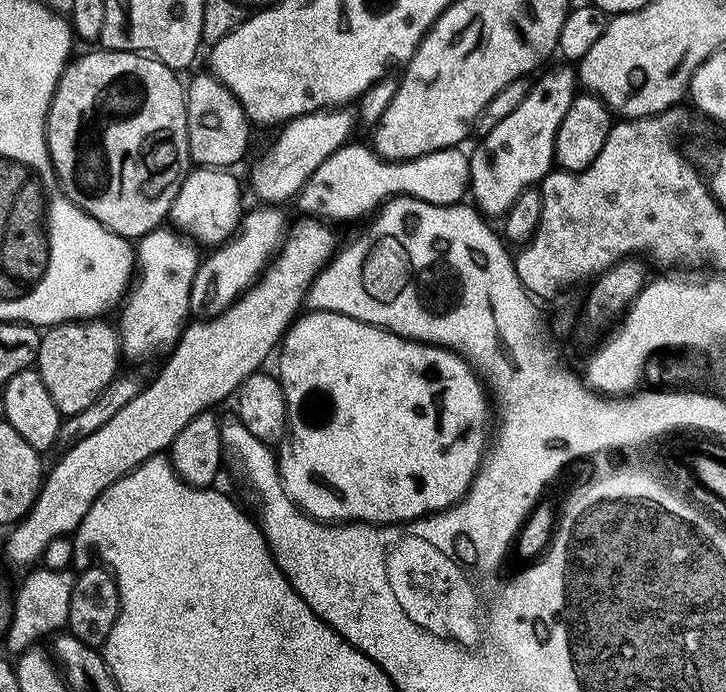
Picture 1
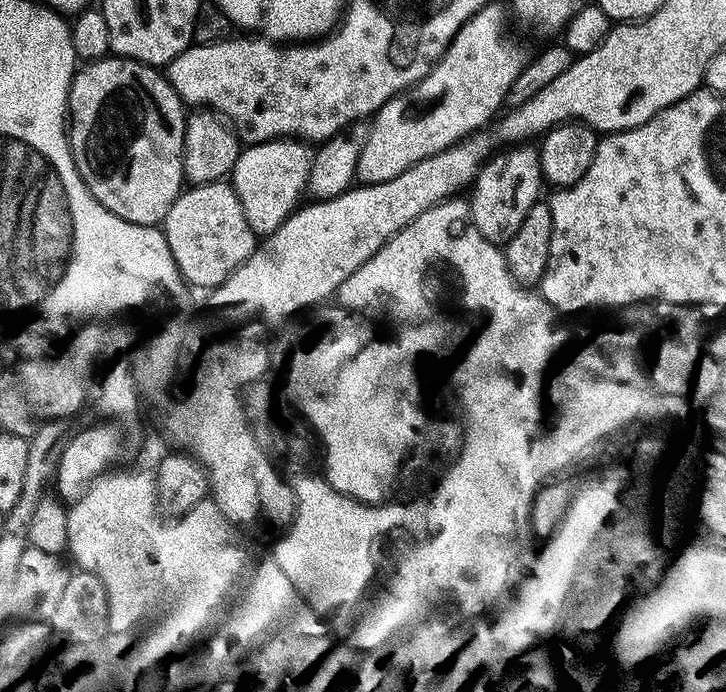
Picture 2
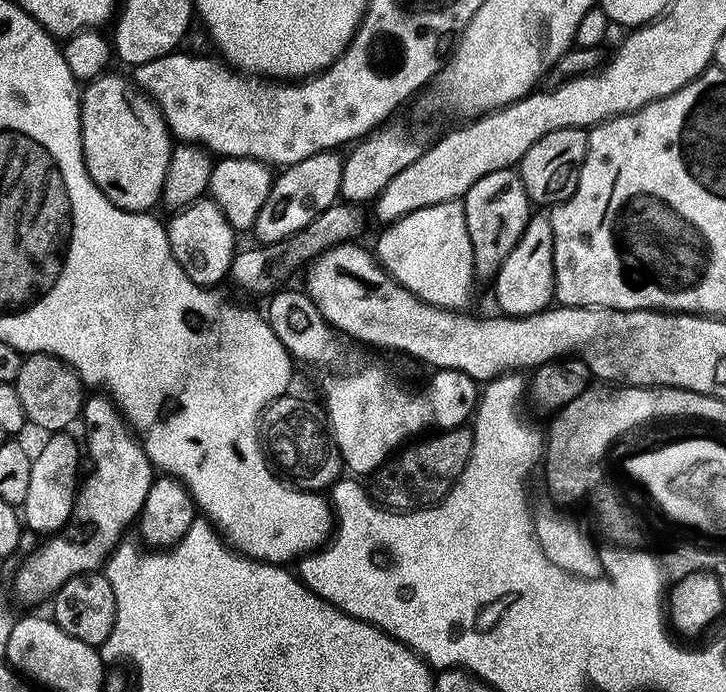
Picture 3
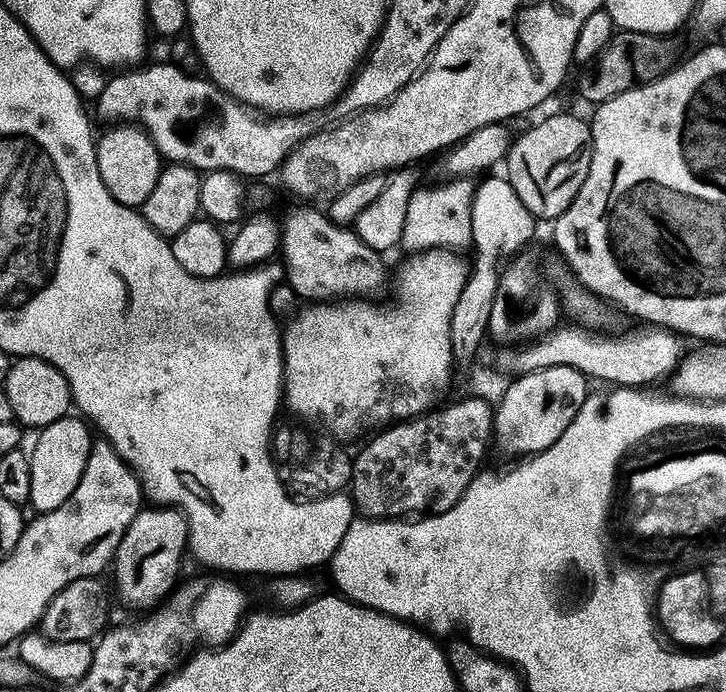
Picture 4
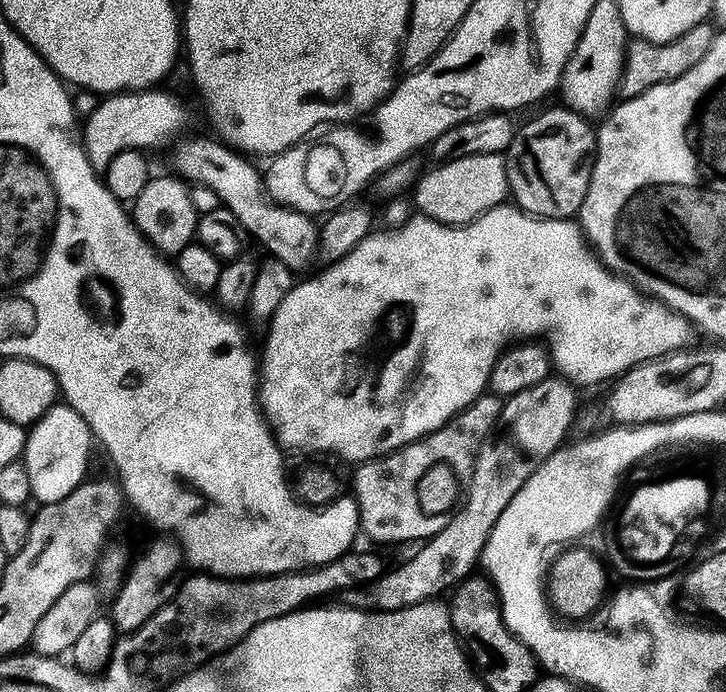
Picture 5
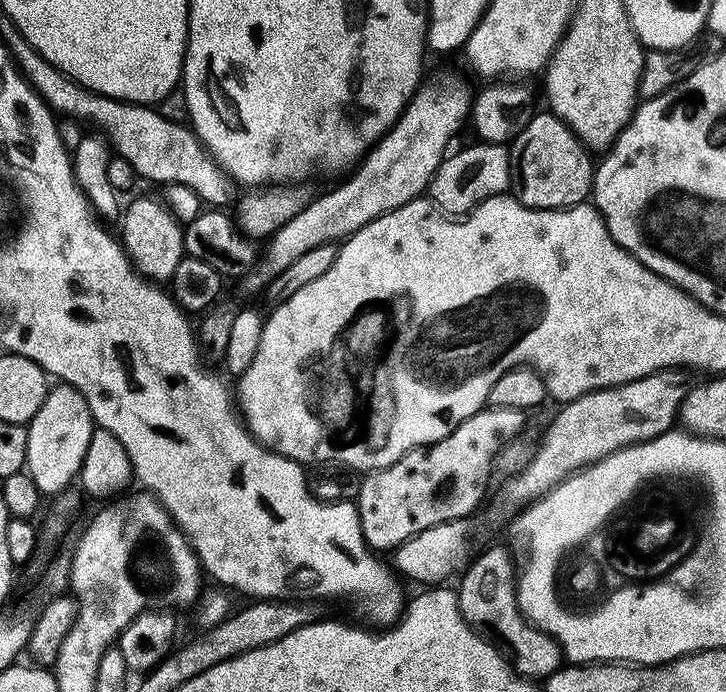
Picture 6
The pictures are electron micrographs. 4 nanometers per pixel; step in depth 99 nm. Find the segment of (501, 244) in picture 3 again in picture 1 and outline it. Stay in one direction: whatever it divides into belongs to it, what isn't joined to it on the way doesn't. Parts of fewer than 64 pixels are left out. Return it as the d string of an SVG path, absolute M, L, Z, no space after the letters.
M568 64L562 66L542 75L536 84L534 82L517 109L504 121L498 122L490 134L481 137L476 142L476 148L469 153L470 194L483 215L503 217L518 194L531 184L541 183L553 169L554 139L557 138L558 126L578 92L575 69Z

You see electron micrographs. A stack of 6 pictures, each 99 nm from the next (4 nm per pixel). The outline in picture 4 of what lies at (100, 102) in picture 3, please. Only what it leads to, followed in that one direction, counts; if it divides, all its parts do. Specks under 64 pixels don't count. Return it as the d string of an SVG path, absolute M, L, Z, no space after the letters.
M116 122L104 133L99 133L96 142L96 161L98 174L102 174L102 182L106 190L118 202L127 208L139 209L150 198L150 190L154 190L154 182L158 182L158 174L162 167L160 151L154 146L148 133L139 126L128 122Z

